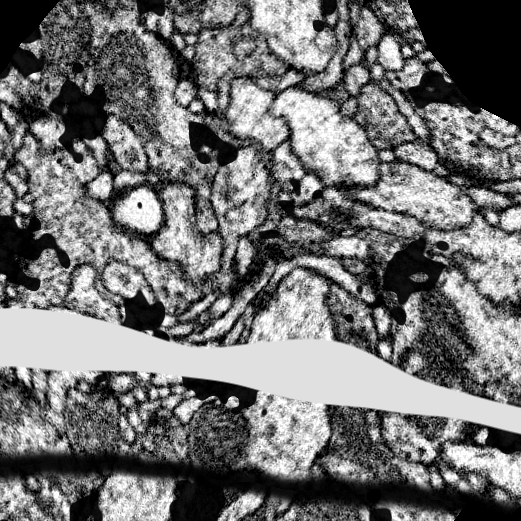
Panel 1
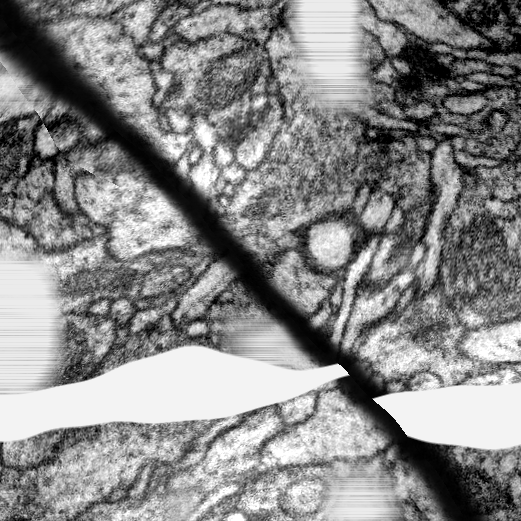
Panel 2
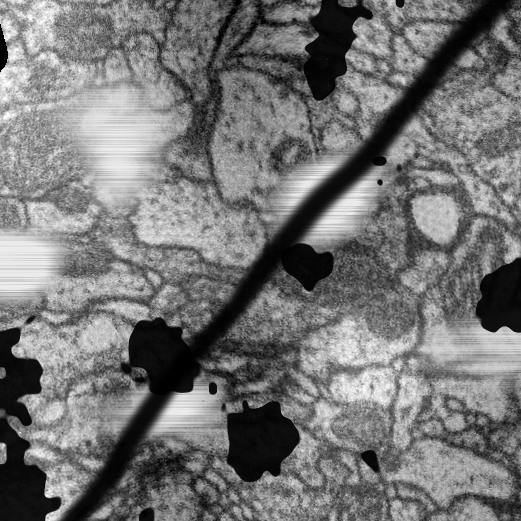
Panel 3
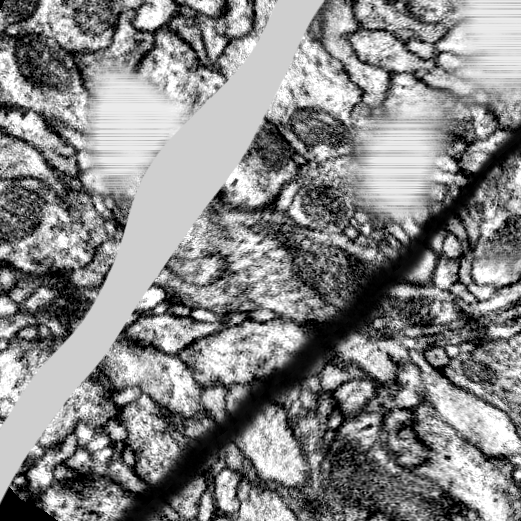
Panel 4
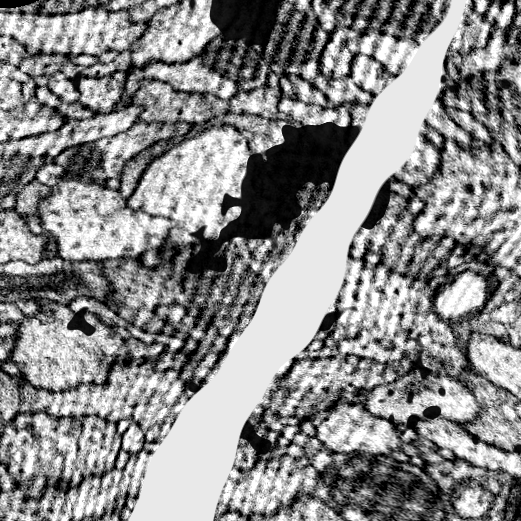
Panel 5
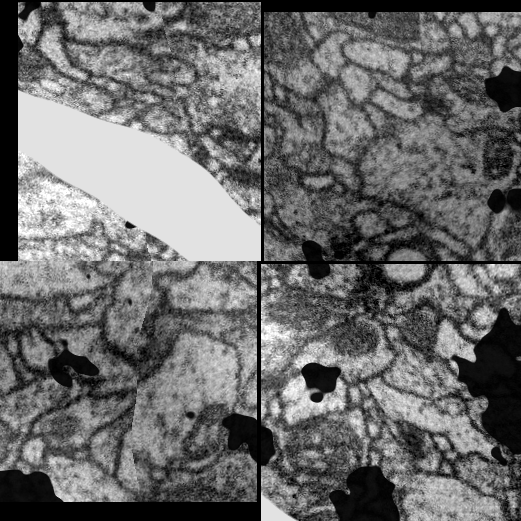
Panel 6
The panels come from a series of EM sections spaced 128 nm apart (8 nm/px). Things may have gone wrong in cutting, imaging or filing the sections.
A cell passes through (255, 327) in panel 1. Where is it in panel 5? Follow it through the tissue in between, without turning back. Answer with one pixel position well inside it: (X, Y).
(91, 221)

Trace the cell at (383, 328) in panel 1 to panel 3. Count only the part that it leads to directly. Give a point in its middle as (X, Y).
(171, 297)

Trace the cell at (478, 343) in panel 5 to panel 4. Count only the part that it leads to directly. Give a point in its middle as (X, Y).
(483, 423)

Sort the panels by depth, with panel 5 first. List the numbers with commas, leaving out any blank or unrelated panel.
5, 6, 3, 4, 2, 1

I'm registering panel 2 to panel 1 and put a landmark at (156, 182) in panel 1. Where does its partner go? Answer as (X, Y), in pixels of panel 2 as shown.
(326, 287)

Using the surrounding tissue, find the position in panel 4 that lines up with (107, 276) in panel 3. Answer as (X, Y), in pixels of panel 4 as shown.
(70, 111)

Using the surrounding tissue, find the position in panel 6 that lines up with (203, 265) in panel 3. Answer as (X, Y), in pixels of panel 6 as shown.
(136, 59)

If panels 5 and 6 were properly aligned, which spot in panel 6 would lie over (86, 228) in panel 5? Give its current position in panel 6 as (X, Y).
(91, 6)

